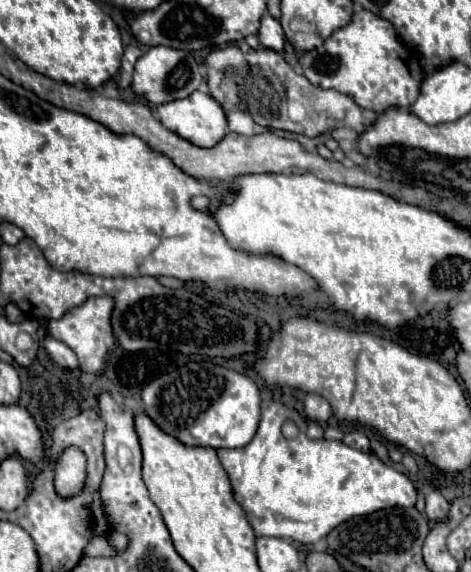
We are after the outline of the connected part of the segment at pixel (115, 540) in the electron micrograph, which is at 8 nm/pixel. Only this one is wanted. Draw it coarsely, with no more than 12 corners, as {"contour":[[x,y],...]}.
{"contour":[[113,531],[109,543],[121,553],[129,545],[129,537]]}

